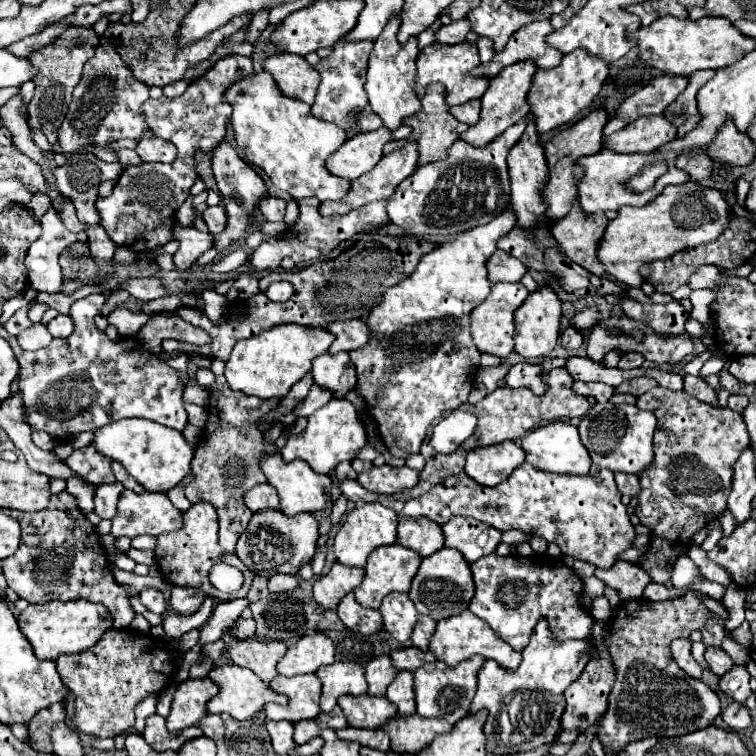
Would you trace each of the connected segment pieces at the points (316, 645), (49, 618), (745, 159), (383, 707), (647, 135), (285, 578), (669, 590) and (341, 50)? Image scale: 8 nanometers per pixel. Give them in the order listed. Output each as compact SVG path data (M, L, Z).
M305 635L295 645L287 649L287 653L279 659L277 673L279 675L305 675L315 673L321 665L329 665L335 661L333 641L323 635Z
M51 601L35 603L19 613L19 627L29 639L35 657L41 661L55 661L59 655L71 655L87 651L99 637L111 627L111 617L107 615L105 605L89 601Z
M727 121L727 125L723 125L717 133L709 149L709 157L721 161L727 167L749 165L755 159L755 145L747 135L739 133L731 121Z
M343 695L339 697L339 707L343 709L347 723L351 727L379 729L385 721L397 715L397 709L387 697L369 697L369 695Z
M639 117L625 129L603 139L603 147L615 153L651 153L677 135L675 127L663 117Z
M275 575L269 579L269 591L271 593L285 593L285 591L293 591L299 585L295 575Z
M651 583L647 585L647 589L643 591L643 597L647 601L665 601L665 599L671 599L671 597L679 597L683 595L687 589L675 589L675 587L665 587L665 585L657 585L657 583Z
M338 41L335 43L335 51L327 57L327 59L321 59L315 69L321 73L321 85L317 89L317 99L313 103L313 115L317 119L323 119L323 121L331 121L339 127L343 127L347 131L347 137L353 137L357 131L351 129L351 121L355 119L355 113L359 109L363 109L367 105L367 93L365 93L365 81L367 81L367 59L369 59L369 53L373 49L374 41L357 41L357 43L347 43L347 41Z

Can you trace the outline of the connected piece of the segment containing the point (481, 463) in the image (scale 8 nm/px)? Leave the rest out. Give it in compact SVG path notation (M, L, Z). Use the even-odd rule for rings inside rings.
M505 441L499 445L471 449L467 453L465 473L481 485L495 487L503 479L507 479L509 473L523 461L525 453L521 445L517 441Z

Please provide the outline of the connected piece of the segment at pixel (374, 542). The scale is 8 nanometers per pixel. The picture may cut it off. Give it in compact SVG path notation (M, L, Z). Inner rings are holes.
M365 503L353 509L351 513L347 513L345 523L341 525L333 539L333 551L337 561L347 567L365 567L367 555L373 549L381 545L393 545L397 541L397 521L399 521L397 513L389 507L383 507L381 503Z

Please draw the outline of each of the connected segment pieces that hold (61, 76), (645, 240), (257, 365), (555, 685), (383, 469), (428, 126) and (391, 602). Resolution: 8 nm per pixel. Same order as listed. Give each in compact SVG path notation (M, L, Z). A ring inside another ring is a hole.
M69 27L59 41L55 41L51 47L39 51L39 53L31 53L29 61L33 65L37 65L37 75L33 77L35 83L35 95L29 103L29 127L33 131L41 131L49 143L57 143L57 129L63 123L63 117L67 115L69 103L71 103L71 93L75 89L75 85L79 83L81 77L81 69L83 65L93 57L95 47L99 45L99 37L93 29L85 29L85 27Z
M695 181L683 185L667 185L661 195L643 207L623 206L619 215L609 221L597 257L603 261L607 273L617 281L640 287L639 267L657 259L673 257L679 251L693 249L707 241L715 241L723 233L731 215L725 193L713 187L703 187ZM721 199L721 201L719 201ZM707 201L707 203L705 203Z
M277 325L251 339L237 341L229 361L225 363L225 379L233 391L243 391L259 399L283 399L289 389L311 371L315 357L329 351L333 335L321 327Z
M539 621L535 627L529 645L523 649L523 661L517 671L501 669L495 661L485 661L479 677L477 677L477 693L471 703L471 715L487 709L489 717L485 723L485 735L489 739L501 739L509 741L509 745L496 744L494 740L487 742L487 751L494 754L517 753L517 751L529 751L535 747L541 747L545 743L551 743L559 731L561 713L565 707L565 689L579 679L587 665L587 657L579 657L579 653L591 647L587 641L565 641L557 643L547 629L545 621ZM503 713L509 713L509 721L503 717Z
M381 465L381 467L371 467L369 471L361 473L357 481L367 491L391 495L391 493L403 491L407 487L415 487L419 481L419 473L415 469L409 469L407 465L403 465L403 467Z
M431 83L421 99L421 111L417 115L413 115L411 119L405 119L405 125L411 125L413 127L413 133L407 140L398 140L400 142L399 148L404 147L408 142L415 141L417 147L419 147L419 167L421 165L427 165L431 161L439 161L443 157L447 157L447 151L449 147L457 141L459 133L463 133L463 129L467 129L465 123L457 121L451 113L449 113L449 107L445 105L443 101L443 85L439 83Z
M389 593L383 599L379 611L383 615L383 625L391 633L391 637L405 645L419 617L413 601L405 593Z

